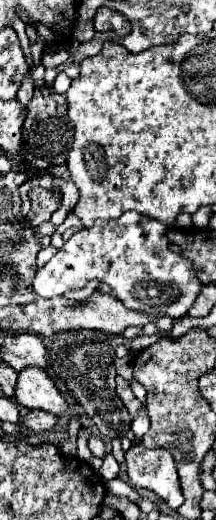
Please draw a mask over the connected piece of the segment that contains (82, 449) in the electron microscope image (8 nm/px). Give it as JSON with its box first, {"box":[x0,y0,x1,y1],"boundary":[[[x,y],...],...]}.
{"box":[76,428,92,462],"boundary":[[[85,428],[82,430],[84,433],[83,437],[77,438],[77,452],[76,457],[83,462],[87,462],[92,456],[90,449],[88,448],[88,439],[91,434],[91,428]]]}

